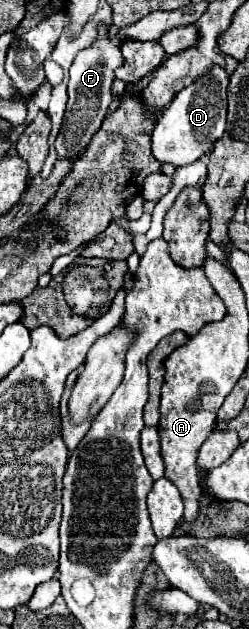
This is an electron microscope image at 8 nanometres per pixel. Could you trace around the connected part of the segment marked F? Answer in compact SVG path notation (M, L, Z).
M98 26L96 30L100 30L100 38L96 38L90 48L80 50L80 54L70 66L68 106L62 130L54 142L58 158L76 158L86 150L94 132L98 132L98 128L102 126L106 110L112 102L112 82L116 78L114 72L124 64L124 56L120 54L120 42L114 42L118 36L114 36L110 30L104 30L104 26Z

